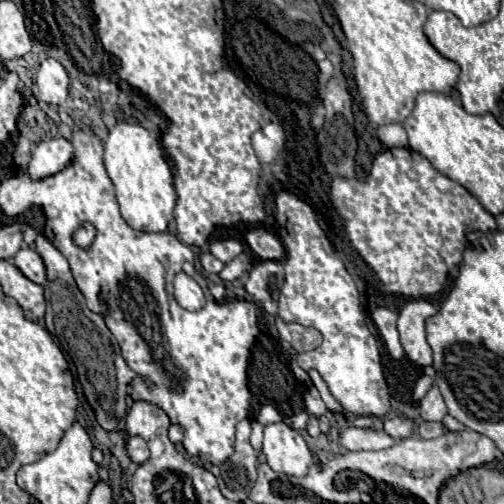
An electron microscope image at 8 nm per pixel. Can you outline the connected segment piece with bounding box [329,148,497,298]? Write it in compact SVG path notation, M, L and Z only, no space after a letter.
M389 148L375 156L371 172L365 180L341 178L331 180L331 202L347 222L345 230L353 248L373 268L375 276L383 284L385 292L403 296L431 296L441 292L449 268L461 262L461 248L465 248L465 228L477 228L481 232L495 230L495 218L471 196L461 184L449 180L435 170L431 162L411 148Z

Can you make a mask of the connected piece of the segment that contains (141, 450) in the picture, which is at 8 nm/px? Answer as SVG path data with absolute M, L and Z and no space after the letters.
M133 436L127 442L127 454L135 464L143 464L149 460L149 446L139 436Z

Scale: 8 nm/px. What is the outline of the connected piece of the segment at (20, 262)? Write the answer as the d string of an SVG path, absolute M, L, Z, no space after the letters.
M23 246L15 256L13 256L13 264L35 284L45 284L45 266L41 256L31 250L29 246Z

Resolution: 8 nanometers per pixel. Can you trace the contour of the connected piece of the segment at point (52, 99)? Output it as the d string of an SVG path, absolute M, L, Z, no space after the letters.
M53 58L45 60L39 66L35 84L39 90L39 98L47 104L61 104L69 94L69 76L65 68Z

